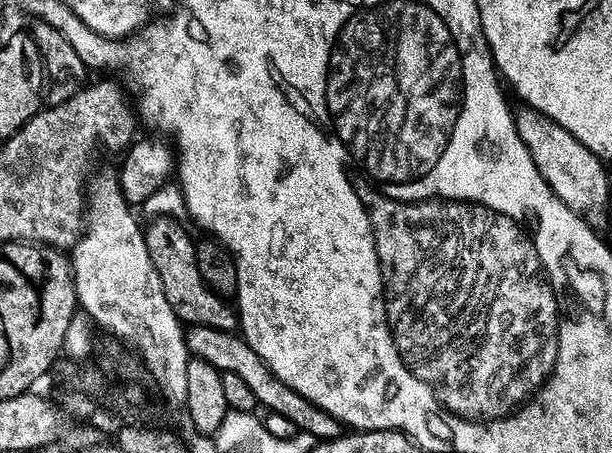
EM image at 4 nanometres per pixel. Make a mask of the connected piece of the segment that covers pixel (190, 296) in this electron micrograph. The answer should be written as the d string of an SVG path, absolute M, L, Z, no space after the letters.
M157 217L150 222L145 236L152 264L158 272L168 303L179 319L188 326L210 327L233 333L240 326L237 311L212 291L206 290L204 275L199 271L197 245L173 217Z

